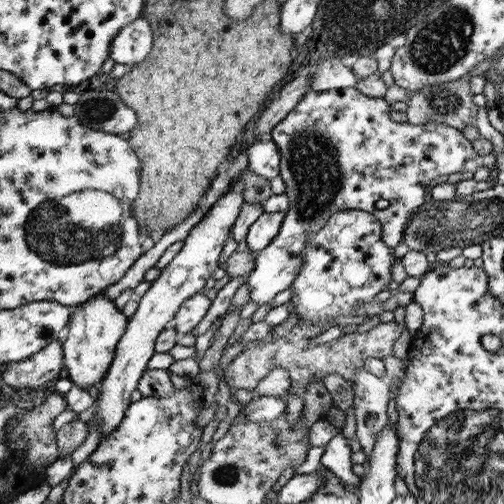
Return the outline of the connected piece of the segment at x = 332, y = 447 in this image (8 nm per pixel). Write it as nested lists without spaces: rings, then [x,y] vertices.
[[[342,433],[338,434],[324,446],[324,449],[320,466],[330,469],[346,484],[350,484],[354,490],[359,490],[361,480],[360,476],[352,471],[352,450],[348,445],[347,438]]]

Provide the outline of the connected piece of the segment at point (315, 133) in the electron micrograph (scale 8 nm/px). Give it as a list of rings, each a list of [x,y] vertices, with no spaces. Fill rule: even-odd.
[[[355,87],[333,89],[323,92],[307,91],[302,100],[297,103],[297,106],[290,112],[284,120],[282,120],[273,130],[270,132],[272,141],[278,145],[280,149],[280,177],[284,180],[286,185],[285,194],[288,196],[288,208],[286,211],[286,216],[282,220],[282,226],[278,234],[272,239],[272,242],[265,246],[260,252],[256,253],[254,270],[246,281],[248,283],[248,296],[250,296],[250,302],[258,304],[258,306],[264,306],[271,302],[278,292],[286,290],[289,288],[290,283],[296,279],[296,275],[299,274],[302,265],[304,264],[304,249],[311,242],[312,237],[316,235],[316,232],[320,231],[320,228],[324,227],[335,212],[348,210],[348,209],[360,209],[361,211],[371,212],[376,219],[382,223],[382,241],[388,245],[388,247],[396,247],[404,238],[404,232],[406,232],[406,226],[408,222],[412,220],[412,216],[416,214],[418,208],[423,206],[425,198],[425,189],[433,185],[435,180],[443,180],[448,178],[451,174],[456,174],[456,172],[476,172],[478,168],[486,166],[488,170],[492,170],[494,166],[497,166],[496,156],[493,154],[486,156],[478,156],[473,148],[470,140],[467,140],[462,133],[463,130],[457,130],[452,126],[447,126],[446,124],[441,124],[440,122],[428,122],[427,124],[420,124],[419,126],[414,124],[409,124],[408,122],[394,122],[390,117],[391,106],[384,97],[370,97],[366,94],[362,94]],[[378,200],[388,200],[388,207],[385,209],[378,209],[374,204]]]

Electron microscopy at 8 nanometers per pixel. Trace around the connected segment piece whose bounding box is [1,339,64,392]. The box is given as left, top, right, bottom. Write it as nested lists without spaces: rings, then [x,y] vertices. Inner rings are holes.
[[[56,339],[27,359],[7,363],[2,368],[1,378],[8,386],[26,391],[38,386],[46,386],[62,378],[64,372],[62,343]]]

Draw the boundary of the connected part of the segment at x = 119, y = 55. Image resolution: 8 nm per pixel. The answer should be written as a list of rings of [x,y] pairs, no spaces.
[[[144,18],[120,28],[112,44],[111,58],[116,64],[136,65],[143,62],[152,51],[152,27]]]

